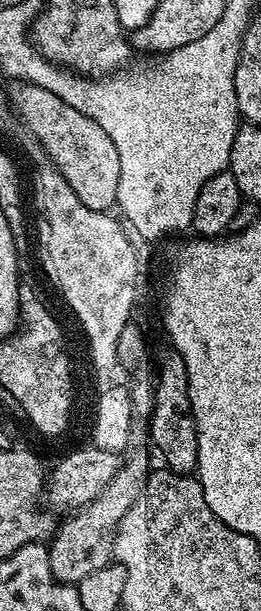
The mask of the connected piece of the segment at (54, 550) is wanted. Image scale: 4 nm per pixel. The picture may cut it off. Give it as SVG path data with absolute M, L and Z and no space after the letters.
M134 448L124 457L114 480L93 501L76 509L70 515L73 516L70 520L65 520L62 524L60 521L59 527L48 541L51 574L55 574L59 582L76 586L80 580L87 578L87 574L107 566L113 560L113 536L117 532L117 524L145 487L145 479L151 471L148 454L141 448L133 450Z

